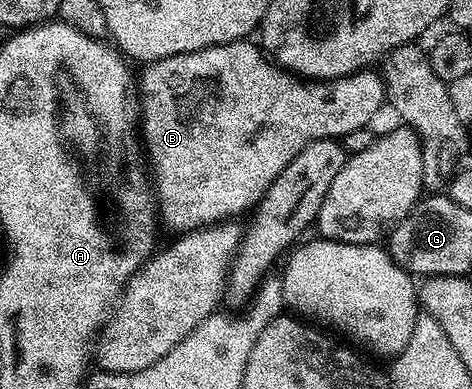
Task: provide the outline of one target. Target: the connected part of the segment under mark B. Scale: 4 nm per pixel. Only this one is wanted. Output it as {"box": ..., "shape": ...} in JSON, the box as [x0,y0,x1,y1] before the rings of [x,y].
{"box":[139,39,387,235],"shape":[[[242,39],[240,41],[232,41],[229,45],[212,45],[206,49],[200,49],[194,53],[180,53],[174,57],[164,57],[158,61],[146,64],[145,69],[139,73],[139,86],[144,100],[143,110],[145,116],[145,131],[148,133],[149,139],[149,149],[153,152],[153,162],[149,164],[148,168],[151,170],[151,185],[155,190],[155,205],[159,210],[160,220],[169,229],[174,229],[174,234],[180,235],[182,233],[187,233],[191,229],[204,229],[206,225],[216,225],[220,222],[227,221],[236,218],[238,215],[236,213],[241,213],[246,209],[246,211],[252,210],[256,206],[257,202],[261,200],[261,196],[271,187],[271,183],[276,177],[287,167],[287,163],[291,163],[291,159],[295,159],[295,155],[299,155],[299,151],[303,151],[303,147],[307,147],[312,141],[319,141],[322,139],[345,139],[348,133],[357,133],[360,131],[364,125],[369,125],[373,121],[373,116],[381,109],[381,104],[384,106],[386,104],[387,98],[385,96],[385,83],[380,72],[369,73],[373,71],[362,71],[360,73],[351,73],[347,77],[337,77],[333,81],[314,81],[312,79],[298,79],[296,76],[290,75],[282,71],[266,54],[263,52],[260,44],[254,43],[252,45],[252,40]]]}

